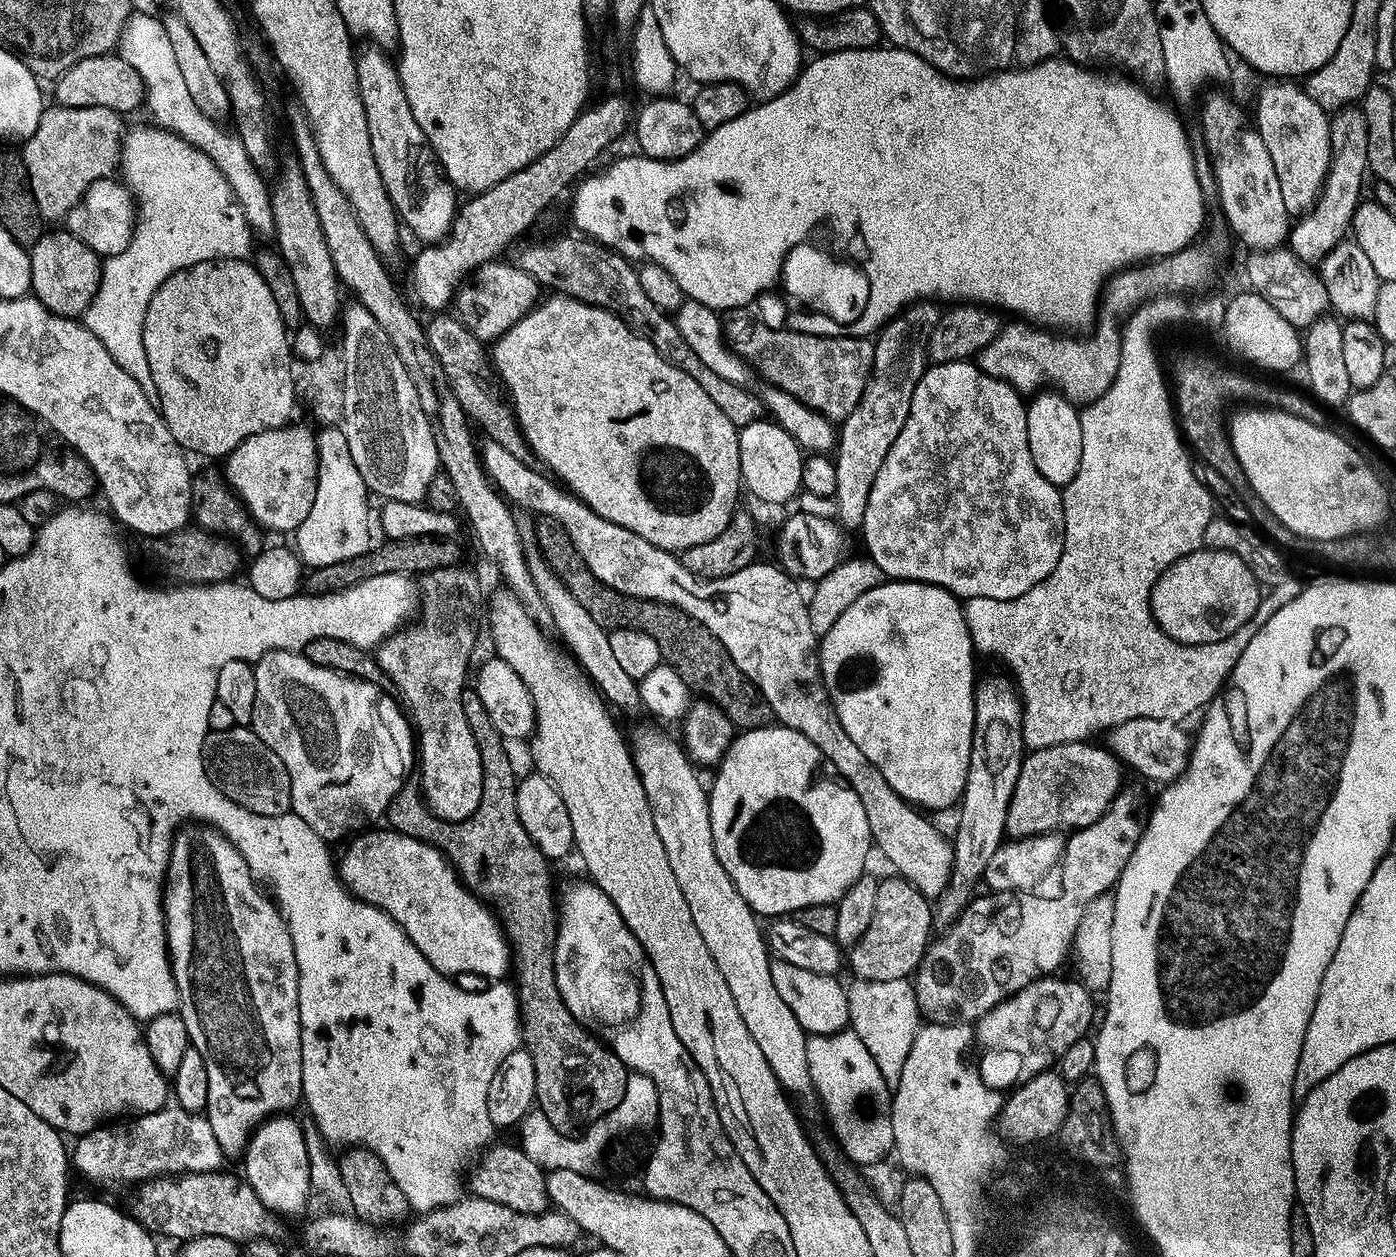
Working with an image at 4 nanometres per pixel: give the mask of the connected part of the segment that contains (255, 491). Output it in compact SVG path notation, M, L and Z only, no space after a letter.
M271 428L254 434L229 452L222 471L229 488L240 498L261 529L295 533L314 505L317 433L308 428Z

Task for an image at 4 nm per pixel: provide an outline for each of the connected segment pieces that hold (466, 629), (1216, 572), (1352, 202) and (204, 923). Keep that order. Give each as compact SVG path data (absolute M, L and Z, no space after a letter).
M464 567L435 568L423 573L418 580L418 616L420 612L420 621L417 624L409 623L407 626L401 627L399 632L393 632L378 645L374 652L378 666L384 671L387 683L389 685L392 683L400 691L400 696L408 703L408 708L412 711L412 720L416 723L417 730L420 731L420 777L418 777L418 783L422 789L422 795L429 810L438 819L448 820L452 824L470 818L474 814L474 810L478 810L478 802L482 798L482 754L478 750L478 742L474 742L470 722L466 722L466 710L462 710L462 694L466 687L464 679L467 676L469 679L468 663L471 662L472 651L476 648L476 603L480 600L480 584L476 581L475 574Z
M1201 547L1199 552L1191 552L1174 562L1160 575L1152 587L1152 616L1160 629L1180 644L1214 646L1219 640L1227 641L1246 622L1260 605L1262 585L1255 574L1238 558L1229 552Z
M1348 105L1330 119L1331 164L1316 203L1299 217L1289 231L1288 248L1303 264L1317 267L1334 246L1351 231L1353 215L1360 205L1360 192L1368 167L1366 118L1361 107Z
M189 822L176 829L176 836L172 840L172 853L168 859L168 870L164 874L162 885L164 933L168 939L168 959L172 961L172 973L180 995L178 1011L180 1017L186 1022L188 1039L191 1047L196 1048L198 1054L202 1054L202 1058L206 1058L206 1074L210 1074L210 1094L206 1109L210 1130L214 1130L214 1138L218 1138L218 1146L228 1158L239 1157L247 1145L249 1136L265 1120L291 1113L293 1111L291 1108L301 1103L304 1094L302 1090L302 1026L298 1014L298 958L294 958L294 942L290 938L288 923L281 916L279 907L267 895L264 897L256 887L258 887L258 881L249 870L248 861L242 858L240 851L221 832L203 822Z

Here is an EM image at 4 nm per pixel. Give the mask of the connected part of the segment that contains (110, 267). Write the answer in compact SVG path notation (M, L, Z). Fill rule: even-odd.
M149 126L149 128L129 127L124 134L124 143L120 146L118 168L121 173L124 171L124 176L122 175L123 183L127 184L128 191L131 192L132 198L136 202L136 224L132 227L132 241L126 246L126 250L122 250L122 254L114 254L103 261L100 269L100 285L94 294L91 306L83 314L82 323L85 328L90 330L90 334L94 334L94 338L98 338L98 342L102 342L102 346L106 346L106 350L110 350L110 358L114 358L114 362L118 362L118 366L122 366L122 370L126 370L126 374L130 374L130 378L134 378L134 382L138 382L138 386L142 386L142 394L146 394L146 402L150 402L150 406L159 409L158 389L154 387L154 374L150 374L150 362L146 362L146 346L142 342L142 330L144 329L146 310L150 306L150 298L154 298L154 294L162 286L162 282L166 282L166 278L170 278L175 272L180 272L184 268L211 260L245 259L253 251L252 239L254 239L254 233L249 228L244 218L242 206L237 202L236 195L232 193L230 182L226 182L222 170L218 170L216 163L207 154L198 150L190 142L186 142L181 136L176 136L172 132L167 132L164 128L155 126Z

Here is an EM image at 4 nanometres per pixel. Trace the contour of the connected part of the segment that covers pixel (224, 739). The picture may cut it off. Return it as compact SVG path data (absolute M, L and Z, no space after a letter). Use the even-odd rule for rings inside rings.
M251 727L209 731L204 740L204 769L223 796L254 814L281 816L291 809L292 780L286 774L286 766L282 766L282 758L278 758L278 754L274 754L274 750L270 750L270 746L266 746Z

